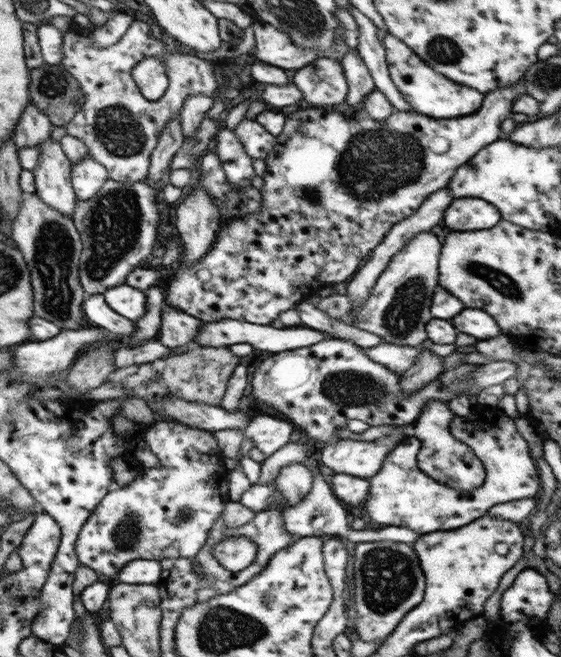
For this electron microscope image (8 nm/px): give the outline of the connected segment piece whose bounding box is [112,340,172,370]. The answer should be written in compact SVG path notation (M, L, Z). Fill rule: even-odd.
M150 340L138 347L127 347L122 345L120 350L114 352L114 368L128 368L128 366L136 366L136 364L153 363L155 360L168 357L168 353L172 352L171 348L162 346L159 341Z

